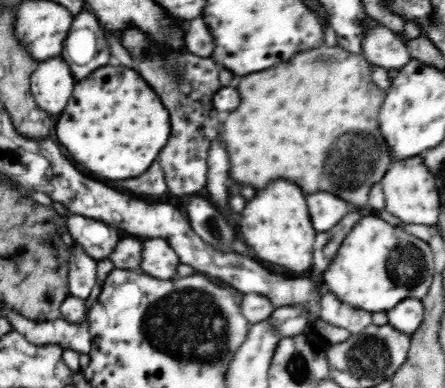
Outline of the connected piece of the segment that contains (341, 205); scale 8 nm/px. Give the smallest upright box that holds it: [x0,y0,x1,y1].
[306,193,350,231]

